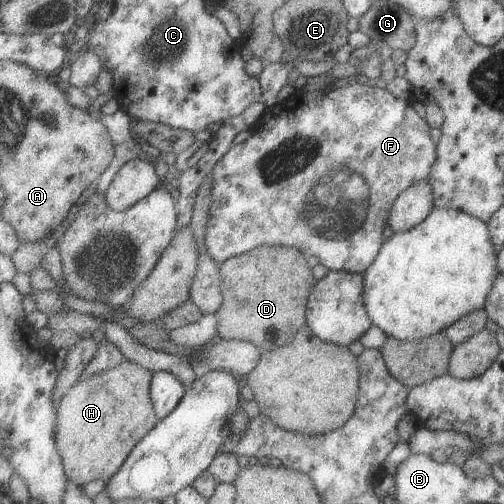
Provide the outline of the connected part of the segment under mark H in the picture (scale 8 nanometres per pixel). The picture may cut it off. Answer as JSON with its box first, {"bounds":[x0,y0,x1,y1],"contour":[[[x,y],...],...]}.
{"bounds":[56,360,159,484],"contour":[[[125,360],[119,366],[89,376],[71,388],[60,402],[56,428],[57,446],[67,476],[77,484],[113,478],[133,449],[159,424],[151,394],[153,370]]]}

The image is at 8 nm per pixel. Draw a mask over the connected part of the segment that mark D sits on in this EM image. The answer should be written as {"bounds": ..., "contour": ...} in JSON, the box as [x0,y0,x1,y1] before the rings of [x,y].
{"bounds":[216,246,318,353],"contour":[[[259,246],[247,254],[229,258],[221,265],[221,272],[224,303],[216,313],[219,337],[252,342],[264,353],[291,344],[296,334],[308,326],[308,302],[318,281],[313,276],[313,270],[307,264],[307,258],[301,250],[287,248],[287,246]]]}

